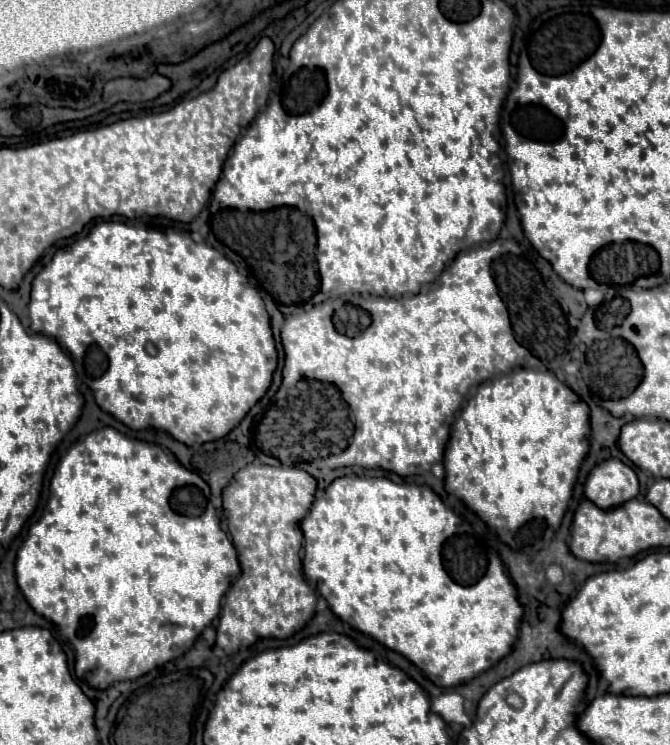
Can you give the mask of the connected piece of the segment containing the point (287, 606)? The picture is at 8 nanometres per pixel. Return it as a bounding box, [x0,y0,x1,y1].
[215,454,315,654]

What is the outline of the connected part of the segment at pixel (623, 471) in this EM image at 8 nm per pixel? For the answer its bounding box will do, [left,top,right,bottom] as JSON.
[585,460,639,508]

